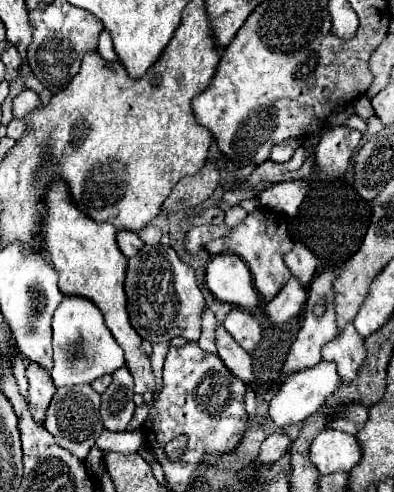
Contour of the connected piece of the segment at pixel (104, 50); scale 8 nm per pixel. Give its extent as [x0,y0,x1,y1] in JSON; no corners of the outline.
[98,31,116,61]

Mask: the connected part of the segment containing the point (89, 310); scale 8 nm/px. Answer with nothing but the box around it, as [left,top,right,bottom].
[52,295,124,387]

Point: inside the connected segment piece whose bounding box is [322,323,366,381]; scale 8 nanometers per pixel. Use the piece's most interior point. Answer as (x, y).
(347, 349)

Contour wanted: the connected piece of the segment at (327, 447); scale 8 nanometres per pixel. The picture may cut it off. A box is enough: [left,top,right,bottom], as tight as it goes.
[310,429,362,475]

